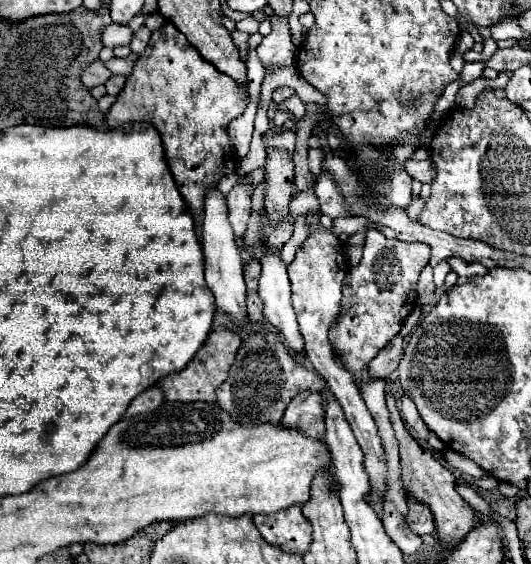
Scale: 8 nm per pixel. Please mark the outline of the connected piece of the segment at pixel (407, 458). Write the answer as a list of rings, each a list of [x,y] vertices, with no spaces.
[[[387,396],[387,406],[389,406],[389,412],[391,412],[391,424],[393,424],[393,430],[395,430],[395,436],[399,440],[399,446],[401,446],[401,468],[403,468],[403,488],[415,496],[417,500],[425,502],[433,516],[435,516],[435,526],[437,526],[437,534],[441,538],[443,544],[447,544],[449,548],[453,548],[455,544],[459,544],[467,532],[471,528],[475,528],[479,524],[479,520],[475,518],[475,512],[473,508],[455,492],[455,476],[453,472],[443,466],[429,450],[421,448],[413,436],[407,432],[401,416],[399,416],[399,410],[395,406],[395,398],[393,396]]]

